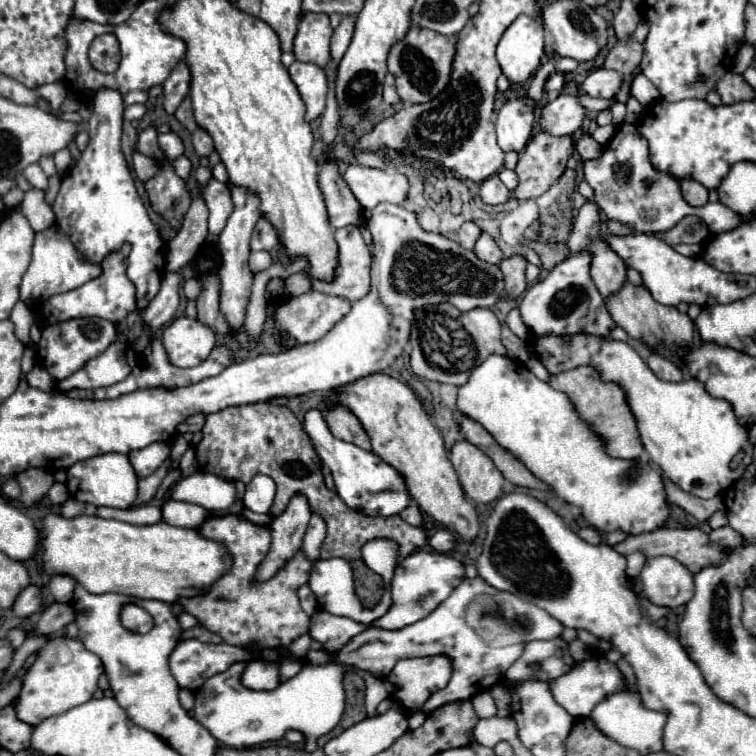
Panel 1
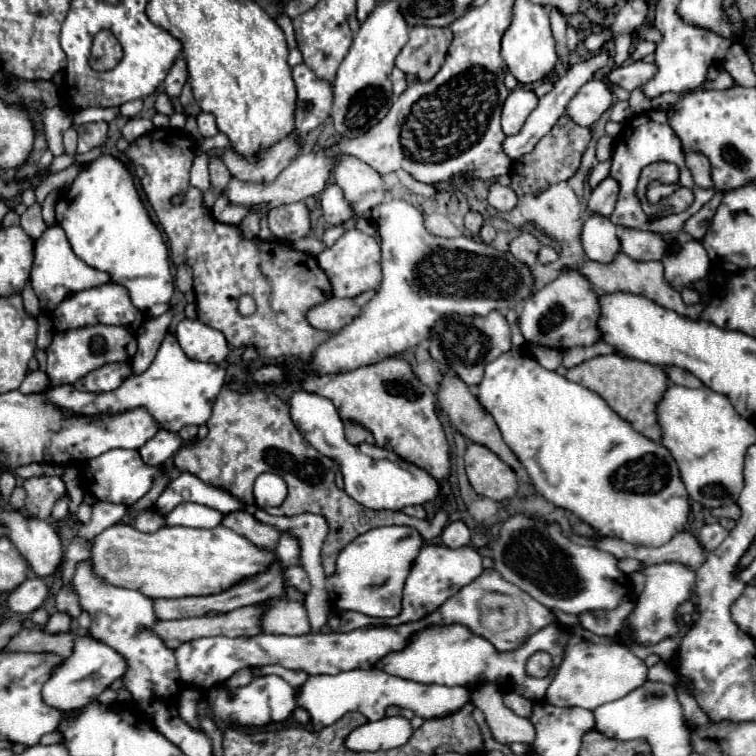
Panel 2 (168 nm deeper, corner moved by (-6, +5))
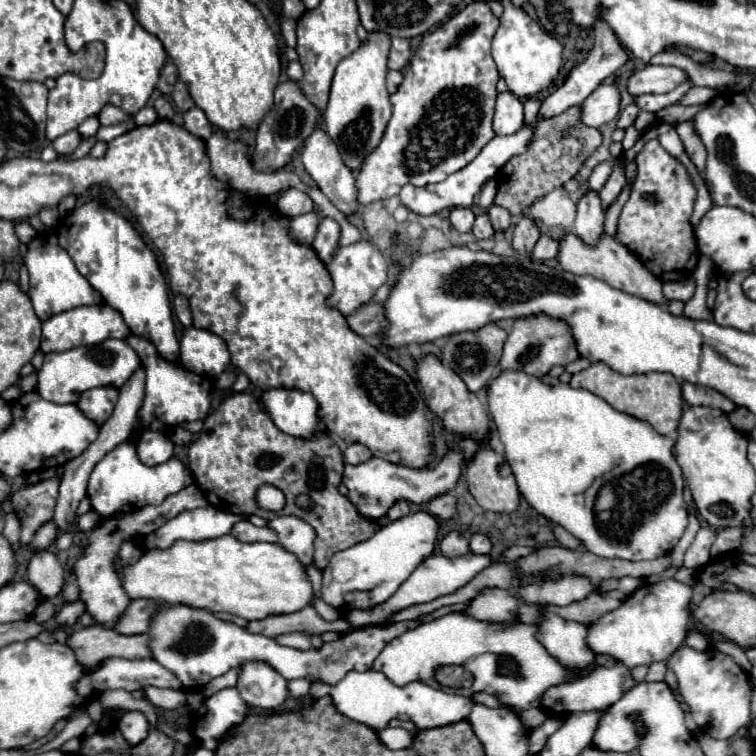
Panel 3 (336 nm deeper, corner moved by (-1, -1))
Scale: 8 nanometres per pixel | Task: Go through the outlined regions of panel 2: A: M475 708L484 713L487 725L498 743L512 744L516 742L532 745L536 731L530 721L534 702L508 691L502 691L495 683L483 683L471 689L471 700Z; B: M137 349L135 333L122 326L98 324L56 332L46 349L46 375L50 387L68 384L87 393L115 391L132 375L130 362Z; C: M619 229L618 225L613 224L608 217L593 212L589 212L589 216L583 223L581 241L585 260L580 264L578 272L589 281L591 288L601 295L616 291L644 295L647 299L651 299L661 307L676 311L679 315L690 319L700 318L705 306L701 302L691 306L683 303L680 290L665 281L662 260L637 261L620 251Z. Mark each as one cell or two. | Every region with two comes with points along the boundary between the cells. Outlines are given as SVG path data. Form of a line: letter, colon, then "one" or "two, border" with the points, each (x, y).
A: two, border (503, 691), (501, 694), (502, 702), (516, 714), (529, 719)
B: two, border (129, 362), (104, 364), (89, 371), (73, 384)
C: two, border (619, 250), (608, 262), (585, 259)

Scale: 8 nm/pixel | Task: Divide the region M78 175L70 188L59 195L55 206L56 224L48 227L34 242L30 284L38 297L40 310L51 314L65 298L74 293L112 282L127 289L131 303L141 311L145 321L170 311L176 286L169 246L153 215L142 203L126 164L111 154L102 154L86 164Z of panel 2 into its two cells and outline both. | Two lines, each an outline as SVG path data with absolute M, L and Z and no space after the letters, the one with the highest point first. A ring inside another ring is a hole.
M102 154L78 175L55 206L56 224L65 231L74 255L89 267L108 273L110 282L125 287L145 321L170 311L176 286L169 246L142 203L126 164L111 154Z
M59 225L48 227L43 235L34 242L34 260L31 268L30 284L40 304L40 310L45 314L51 314L65 298L84 291L94 289L105 283L110 283L108 273L89 267L74 255L65 231Z

